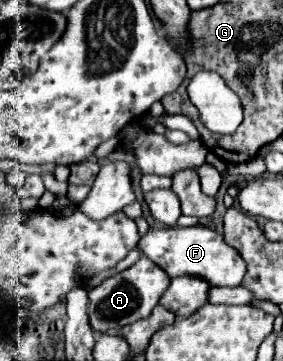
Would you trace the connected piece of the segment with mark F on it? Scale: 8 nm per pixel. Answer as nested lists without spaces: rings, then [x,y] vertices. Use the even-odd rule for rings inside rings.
[[[190,226],[190,228],[152,228],[144,238],[140,238],[138,248],[152,262],[160,264],[170,278],[176,276],[198,276],[208,280],[212,286],[240,286],[246,274],[246,262],[240,258],[236,248],[224,242],[224,236],[206,226]],[[168,268],[178,268],[178,272],[168,272]]]

